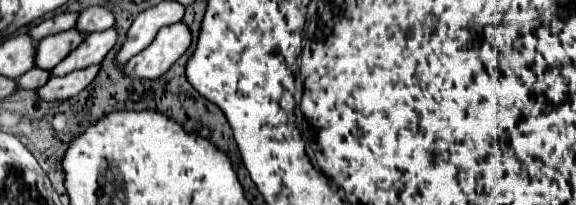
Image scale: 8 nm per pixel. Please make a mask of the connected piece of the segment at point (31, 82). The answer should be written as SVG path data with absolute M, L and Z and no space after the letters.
M32 68L24 76L18 78L18 86L20 88L32 88L32 90L36 90L36 88L42 88L48 80L50 80L50 72L48 70Z

